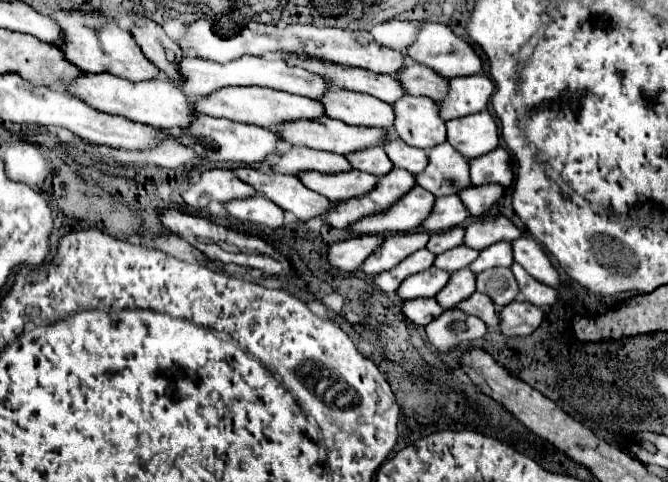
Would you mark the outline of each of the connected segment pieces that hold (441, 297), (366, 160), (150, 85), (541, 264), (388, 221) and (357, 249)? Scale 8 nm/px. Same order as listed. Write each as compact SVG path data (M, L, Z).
M469 268L453 272L451 278L449 278L449 282L447 282L447 286L435 296L437 302L439 302L445 310L453 308L453 304L459 304L461 300L469 298L469 296L475 292L473 280L475 280L475 274L473 274Z
M381 146L377 148L363 148L357 152L349 152L345 154L345 158L349 160L349 164L353 168L359 168L361 172L373 174L373 176L385 176L385 172L389 172L389 168L393 168L391 160L387 158L387 154L383 152Z
M83 72L65 90L69 94L81 98L85 104L93 106L99 112L117 114L127 120L147 124L147 126L153 126L159 130L185 128L185 124L189 124L189 120L193 120L193 116L195 116L193 108L189 108L189 98L181 92L181 88L177 88L175 84L169 84L169 80L165 76L147 80L147 82L131 82L131 80L119 78L109 72L101 72L101 74Z
M521 236L521 238L513 240L511 246L513 246L513 260L517 264L521 264L535 280L539 280L547 286L553 286L553 288L559 286L557 270L551 266L547 254L533 238Z
M415 186L387 210L363 216L355 224L351 224L349 230L355 234L387 234L417 230L421 226L421 220L425 220L429 208L433 208L433 200L435 196L431 192L425 192L425 188Z
M355 236L343 242L335 242L327 250L327 260L331 268L353 272L363 264L365 256L369 256L369 252L381 244L381 240L381 236Z

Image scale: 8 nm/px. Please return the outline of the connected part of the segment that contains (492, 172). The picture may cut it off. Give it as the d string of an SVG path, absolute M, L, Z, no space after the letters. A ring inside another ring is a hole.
M495 148L479 158L469 160L469 176L473 186L481 184L509 186L513 182L511 154L505 148Z

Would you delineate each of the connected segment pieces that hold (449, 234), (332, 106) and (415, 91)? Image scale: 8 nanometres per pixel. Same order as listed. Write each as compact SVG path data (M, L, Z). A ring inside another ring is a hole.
M455 226L451 230L447 230L447 232L435 232L435 234L431 234L431 238L429 238L425 248L429 252L433 252L435 256L443 254L445 250L461 246L463 244L463 234L465 234L465 230L461 226Z
M333 90L325 92L319 98L325 116L333 120L341 120L353 126L373 126L389 130L393 126L393 108L383 100L373 96L365 96L361 92L351 90Z
M407 62L397 74L393 74L403 86L405 94L411 96L427 96L431 100L437 100L445 96L445 84L447 80L441 76L435 76L435 72L429 72L429 68L421 64Z

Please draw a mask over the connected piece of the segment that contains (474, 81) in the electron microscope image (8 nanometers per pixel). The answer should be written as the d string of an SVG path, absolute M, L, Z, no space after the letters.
M485 74L449 78L447 96L437 100L439 116L443 120L451 120L481 112L487 108L491 94L493 94L493 84L491 78Z

